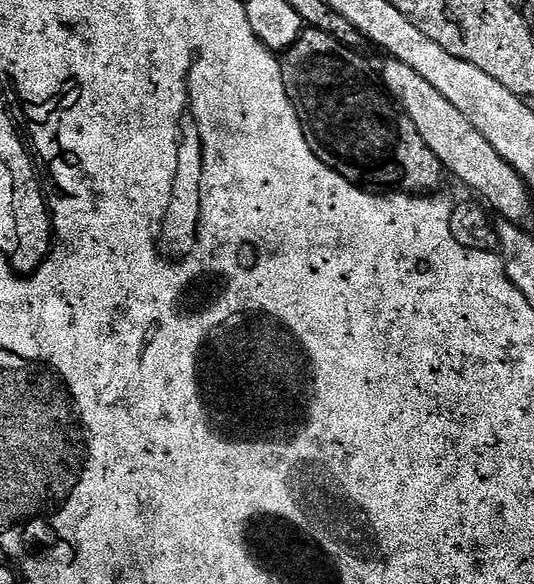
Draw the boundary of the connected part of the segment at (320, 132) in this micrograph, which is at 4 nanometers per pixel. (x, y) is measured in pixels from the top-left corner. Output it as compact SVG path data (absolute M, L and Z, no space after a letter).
M308 27L298 37L298 41L287 51L283 52L280 59L280 68L282 69L282 81L286 85L286 93L290 97L290 101L295 105L296 112L300 118L300 124L304 126L304 132L308 138L308 143L314 149L316 156L323 161L327 167L334 169L342 177L346 177L350 182L355 183L357 187L365 189L379 189L384 193L399 193L401 195L427 195L436 193L441 190L440 182L446 179L446 168L440 164L438 157L434 157L434 153L430 149L430 145L426 145L426 141L422 141L422 133L418 133L418 129L414 125L414 121L410 121L410 117L406 114L403 107L388 94L383 86L368 87L368 83L377 82L378 75L372 72L372 67L356 52L351 46L345 45L342 41L335 39L331 33L322 33L318 29Z

